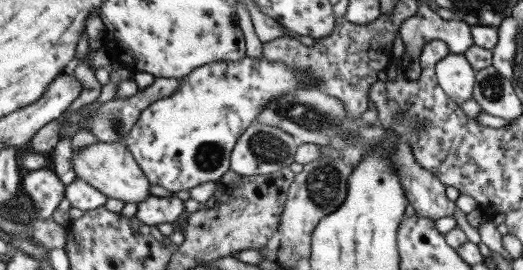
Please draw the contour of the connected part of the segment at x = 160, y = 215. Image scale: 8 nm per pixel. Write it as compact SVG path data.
M148 195L144 200L137 202L134 213L138 220L146 226L158 224L172 224L184 212L182 201L178 197L157 197Z

